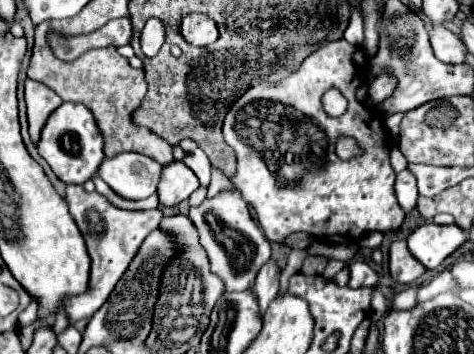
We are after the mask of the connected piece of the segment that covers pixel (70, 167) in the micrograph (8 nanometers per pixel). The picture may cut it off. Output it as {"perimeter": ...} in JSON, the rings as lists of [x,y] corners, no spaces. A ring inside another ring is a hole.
{"perimeter":[[[63,103],[59,105],[59,109],[55,109],[55,113],[51,113],[39,137],[37,149],[39,149],[39,155],[51,165],[53,173],[63,183],[79,183],[79,185],[91,179],[91,175],[97,171],[97,167],[105,157],[103,139],[93,119],[93,113],[81,103]]]}

